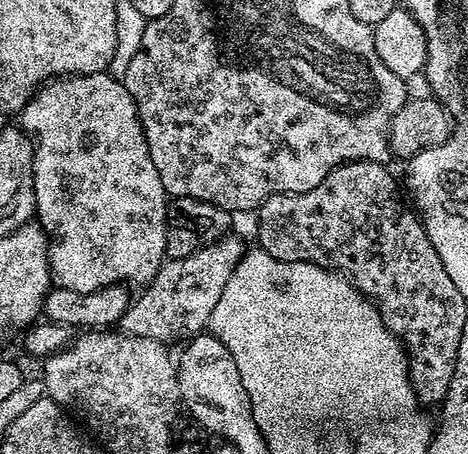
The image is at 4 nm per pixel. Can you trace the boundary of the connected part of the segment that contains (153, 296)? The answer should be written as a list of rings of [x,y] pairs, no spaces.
[[[228,234],[190,256],[166,259],[148,285],[140,289],[141,297],[138,300],[136,297],[125,309],[125,315],[119,321],[120,331],[162,342],[185,342],[204,333],[211,310],[215,310],[215,302],[219,302],[219,294],[223,294],[223,286],[227,286],[227,278],[231,278],[246,251],[246,245],[241,245],[239,237]]]

